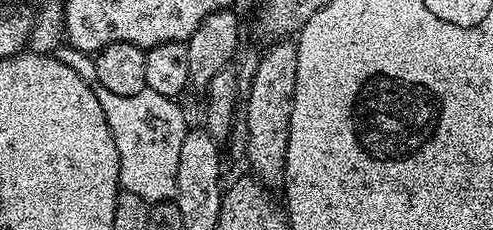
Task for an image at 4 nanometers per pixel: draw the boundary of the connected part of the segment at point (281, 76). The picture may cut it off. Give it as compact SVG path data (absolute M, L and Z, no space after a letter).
M286 38L280 42L273 42L256 61L253 70L251 90L243 104L243 118L247 122L249 135L249 150L247 164L250 164L252 175L265 185L266 189L280 189L285 183L285 163L287 162L287 142L289 141L289 123L291 122L291 106L295 98L295 78L297 77L297 46L292 39Z

